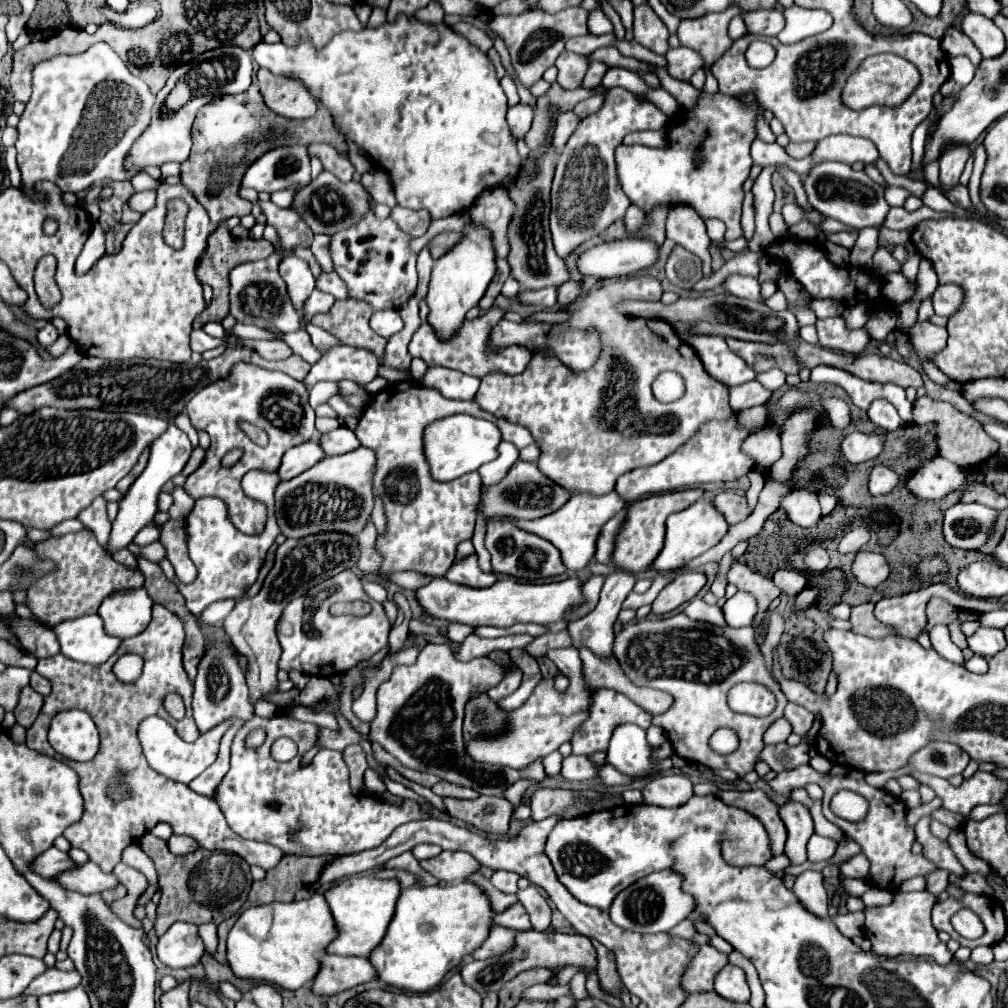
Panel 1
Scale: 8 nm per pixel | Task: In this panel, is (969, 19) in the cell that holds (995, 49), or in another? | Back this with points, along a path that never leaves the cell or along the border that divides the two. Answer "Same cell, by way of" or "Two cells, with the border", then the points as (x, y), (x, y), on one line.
Same cell, by way of (982, 35)

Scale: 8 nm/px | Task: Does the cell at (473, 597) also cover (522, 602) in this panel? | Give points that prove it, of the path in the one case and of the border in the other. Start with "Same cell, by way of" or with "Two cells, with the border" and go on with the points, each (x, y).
Same cell, by way of (498, 607)

